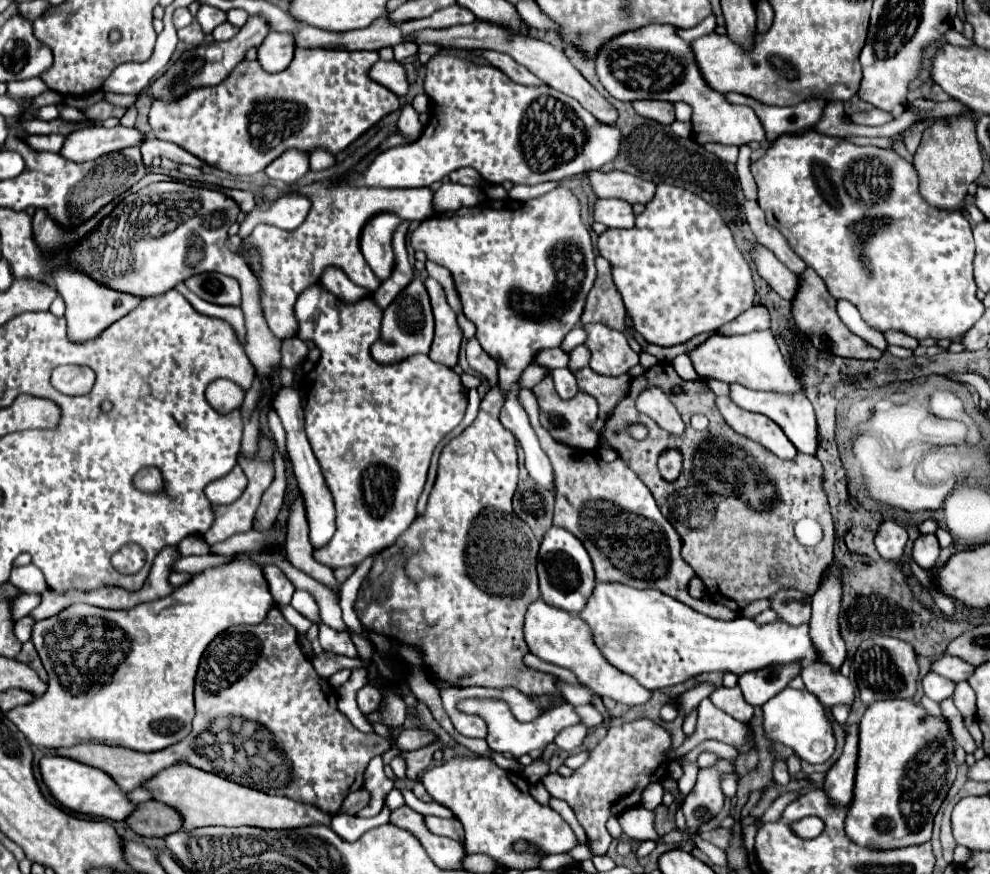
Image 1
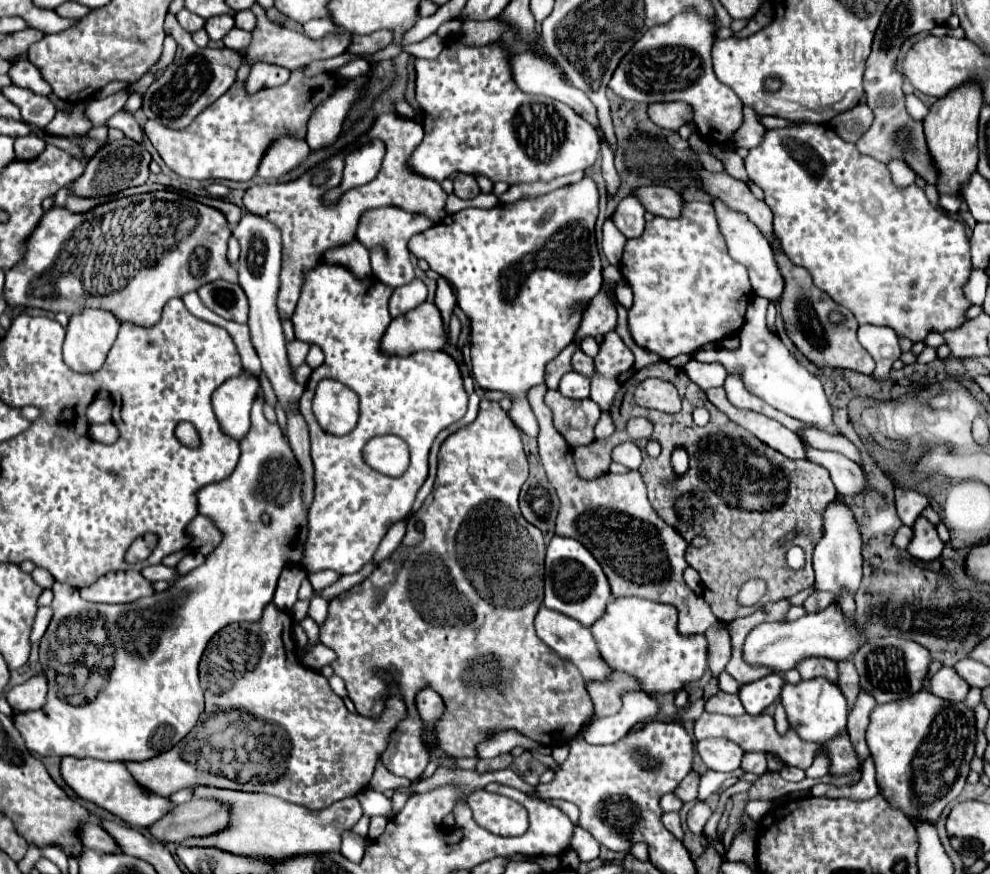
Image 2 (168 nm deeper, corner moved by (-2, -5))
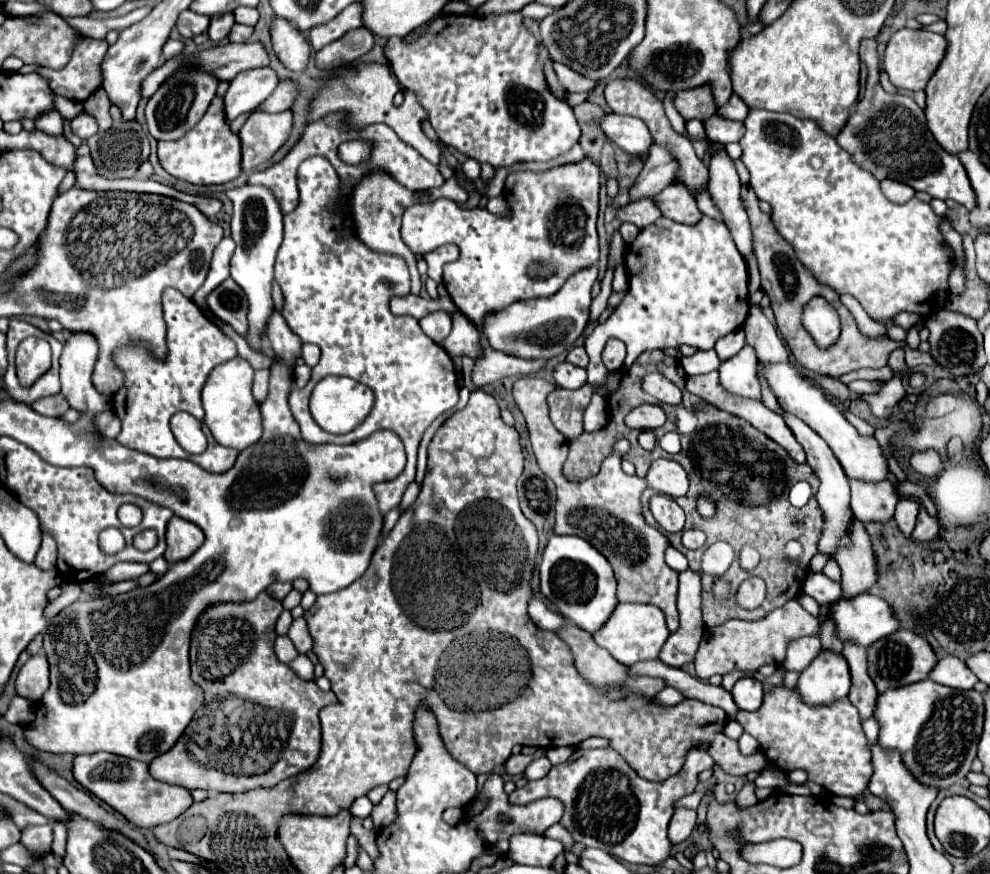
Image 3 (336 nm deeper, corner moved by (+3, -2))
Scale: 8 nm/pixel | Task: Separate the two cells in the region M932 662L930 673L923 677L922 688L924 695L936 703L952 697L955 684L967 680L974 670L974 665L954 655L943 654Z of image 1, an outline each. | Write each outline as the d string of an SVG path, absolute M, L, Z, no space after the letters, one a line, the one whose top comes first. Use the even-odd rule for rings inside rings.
M943 654L939 658L933 659L932 662L930 672L950 679L953 684L967 680L974 670L974 665L966 663L954 655Z
M927 673L922 682L924 695L936 703L953 696L955 684L950 679L937 675L937 673Z

